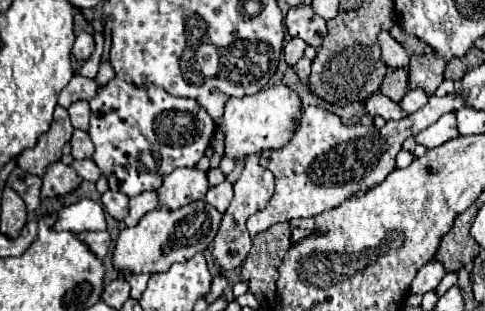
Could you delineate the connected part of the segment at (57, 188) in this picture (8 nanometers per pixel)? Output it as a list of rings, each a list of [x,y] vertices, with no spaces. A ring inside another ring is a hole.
[[[58,161],[46,169],[46,175],[42,177],[42,181],[44,181],[42,197],[46,199],[46,197],[72,193],[82,183],[82,177],[70,165],[64,165],[62,161]]]

